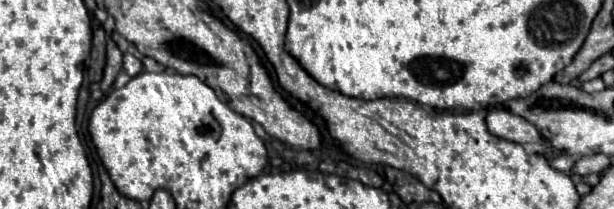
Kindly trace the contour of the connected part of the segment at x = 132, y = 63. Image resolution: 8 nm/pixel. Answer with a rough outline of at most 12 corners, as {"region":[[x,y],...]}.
{"region":[[124,54],[124,72],[136,76],[142,62],[132,54]]}

